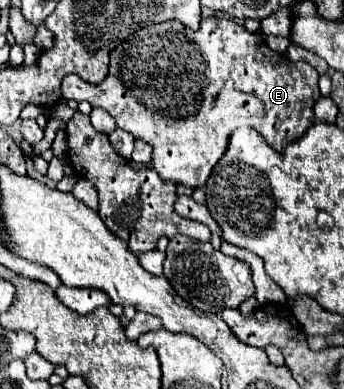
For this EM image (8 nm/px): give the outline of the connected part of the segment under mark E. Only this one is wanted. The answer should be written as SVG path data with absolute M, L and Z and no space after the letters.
M210 16L210 18L204 18L202 20L200 30L196 30L196 32L190 30L190 28L186 28L186 26L182 26L182 22L168 20L164 24L154 24L154 26L148 26L148 28L142 28L142 30L130 34L124 42L120 42L112 50L112 54L110 54L110 72L108 72L108 76L106 76L104 82L90 84L90 82L82 82L78 76L66 76L62 80L62 98L66 98L66 100L72 98L72 100L78 100L78 102L88 100L92 106L104 108L116 120L116 124L122 130L126 130L126 132L130 132L130 134L134 134L138 138L144 138L152 146L152 168L156 168L156 172L160 174L162 180L176 182L176 184L184 184L188 188L202 188L206 184L212 168L216 166L216 162L228 150L228 138L230 138L232 130L236 130L240 126L252 126L254 130L258 130L264 136L264 140L276 152L282 152L286 146L290 146L292 140L298 140L314 124L314 120L310 118L310 116L314 116L314 114L310 114L310 108L320 98L320 90L318 90L318 72L316 72L316 68L312 68L306 62L296 62L294 64L288 56L270 50L262 34L252 34L244 26L240 26L240 24L232 22L232 20L226 20L226 18L220 20L216 16Z

